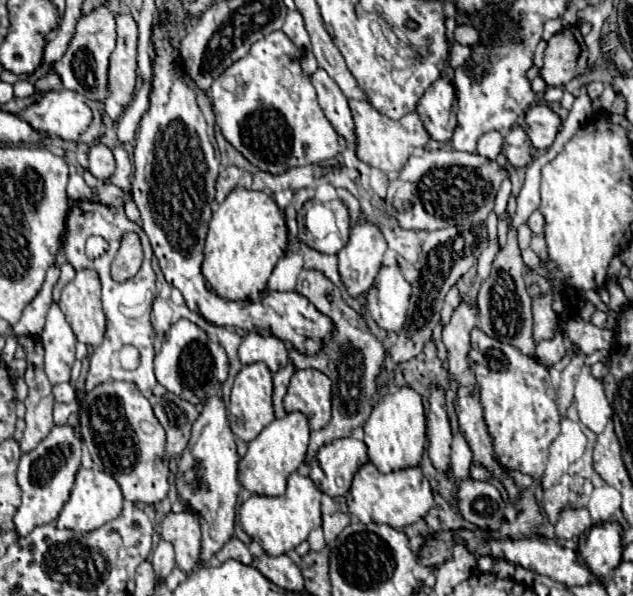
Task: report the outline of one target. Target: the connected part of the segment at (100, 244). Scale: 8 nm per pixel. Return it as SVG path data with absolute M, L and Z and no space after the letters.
M91 236L86 242L85 252L90 259L95 259L107 251L107 242L102 237Z

